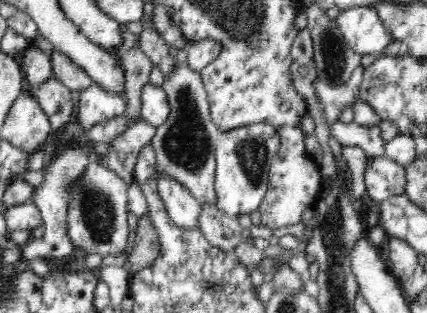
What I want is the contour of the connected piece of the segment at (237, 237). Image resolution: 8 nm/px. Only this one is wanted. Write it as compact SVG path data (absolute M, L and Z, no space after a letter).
M205 203L200 206L198 231L208 240L212 247L234 253L238 244L245 242L242 237L243 228L236 217L222 214L217 206Z

